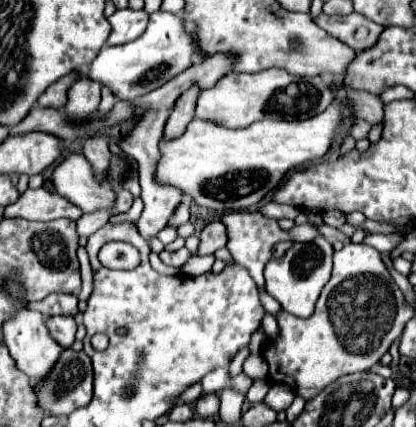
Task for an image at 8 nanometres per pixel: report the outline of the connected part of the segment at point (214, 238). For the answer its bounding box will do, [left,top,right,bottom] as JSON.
[198,221,228,255]

